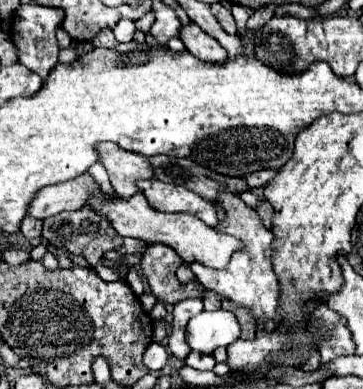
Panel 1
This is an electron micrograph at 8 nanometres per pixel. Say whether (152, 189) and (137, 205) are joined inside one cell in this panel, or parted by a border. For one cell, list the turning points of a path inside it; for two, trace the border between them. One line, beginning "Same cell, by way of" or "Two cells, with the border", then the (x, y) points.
Two cells, with the border (140, 192), (143, 192), (150, 206), (154, 207), (157, 211), (174, 214), (193, 214), (197, 219), (201, 219), (203, 223), (215, 228)

